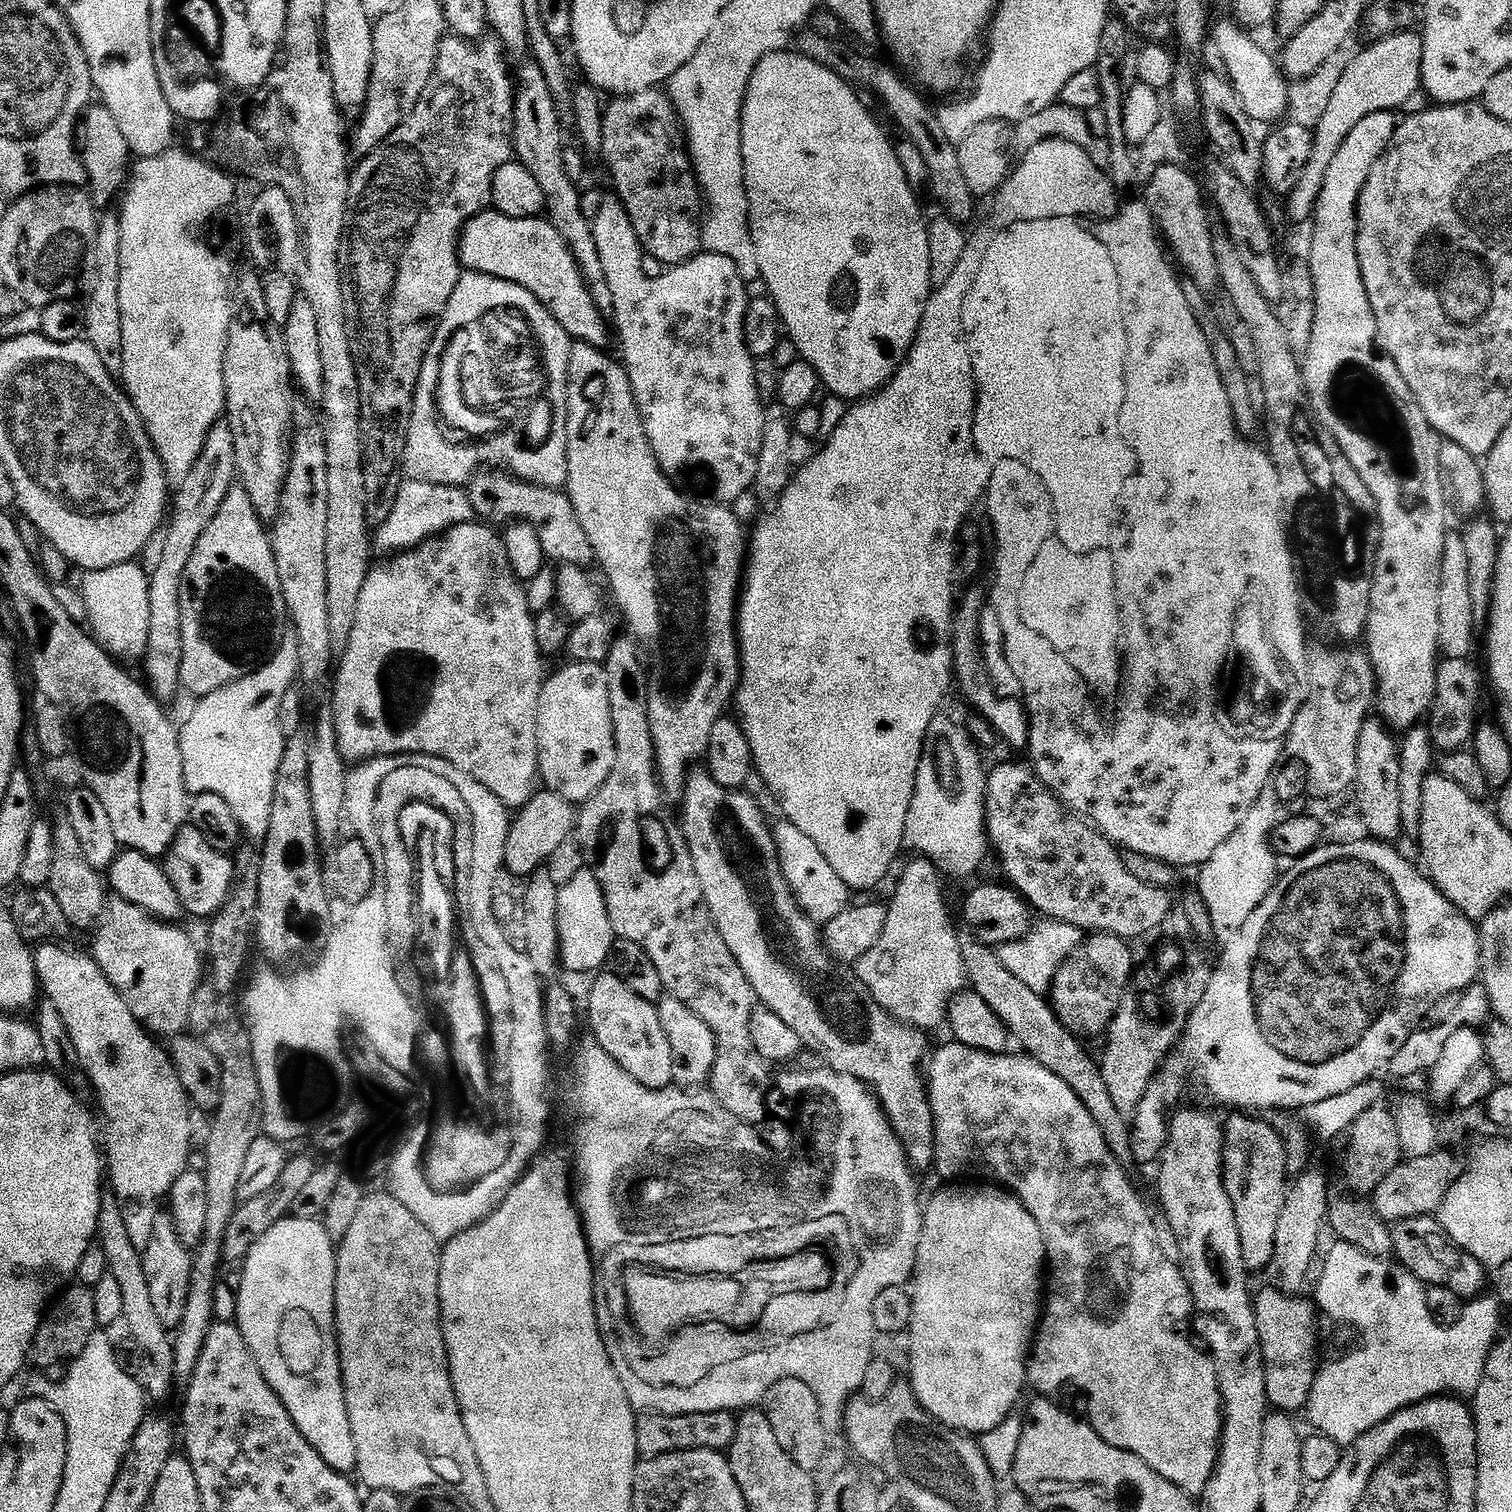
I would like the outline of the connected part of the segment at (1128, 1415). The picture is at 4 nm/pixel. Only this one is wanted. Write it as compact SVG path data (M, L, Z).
M959 1042L951 1043L942 1045L937 1052L935 1049L926 1064L926 1090L932 1104L935 1123L930 1130L930 1139L936 1144L935 1171L940 1171L944 1176L956 1176L952 1178L971 1178L976 1182L989 1180L1019 1196L1020 1201L1032 1211L1032 1217L1040 1223L1044 1232L1044 1245L1048 1248L1050 1291L1046 1296L1046 1311L1038 1328L1028 1366L1031 1387L1033 1384L1040 1391L1037 1393L1044 1398L1059 1397L1058 1394L1063 1388L1081 1392L1088 1399L1087 1419L1107 1444L1142 1458L1146 1466L1150 1466L1159 1476L1166 1478L1189 1496L1203 1497L1207 1493L1208 1485L1212 1483L1222 1456L1226 1405L1220 1389L1220 1377L1216 1375L1215 1363L1188 1341L1188 1319L1194 1316L1194 1301L1187 1275L1174 1256L1172 1261L1171 1254L1164 1249L1160 1228L1152 1221L1152 1216L1148 1213L1143 1198L1136 1193L1131 1178L1124 1173L1125 1165L1111 1153L1096 1116L1083 1104L1082 1098L1070 1085L1027 1054L1012 1056L1013 1054L983 1052Z

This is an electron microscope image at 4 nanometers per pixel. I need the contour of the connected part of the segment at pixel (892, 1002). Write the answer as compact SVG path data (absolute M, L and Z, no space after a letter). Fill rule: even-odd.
M925 858L913 859L913 864L904 872L896 888L896 909L891 909L888 924L880 941L870 956L877 970L878 984L872 987L874 998L898 1020L921 1030L940 1028L949 1023L952 1000L969 987L968 966L965 945L960 945L960 932L952 921L948 909L948 896L944 893L945 877L931 861Z

